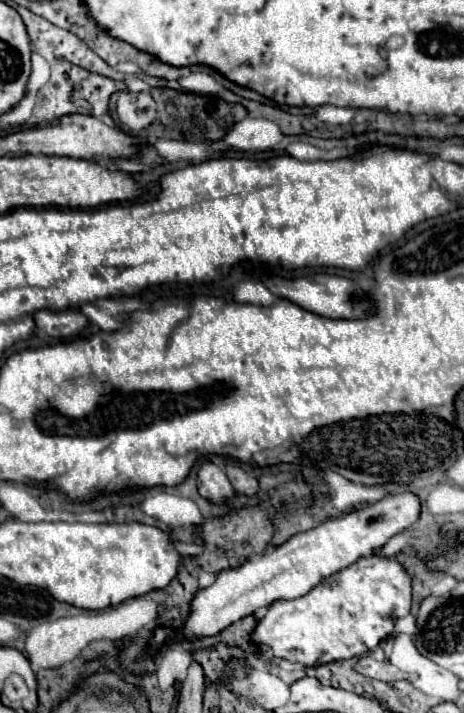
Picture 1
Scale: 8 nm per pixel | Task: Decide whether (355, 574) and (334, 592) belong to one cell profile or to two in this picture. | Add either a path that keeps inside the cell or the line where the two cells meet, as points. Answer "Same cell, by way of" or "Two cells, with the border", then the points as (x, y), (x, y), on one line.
Same cell, by way of (348, 589)

